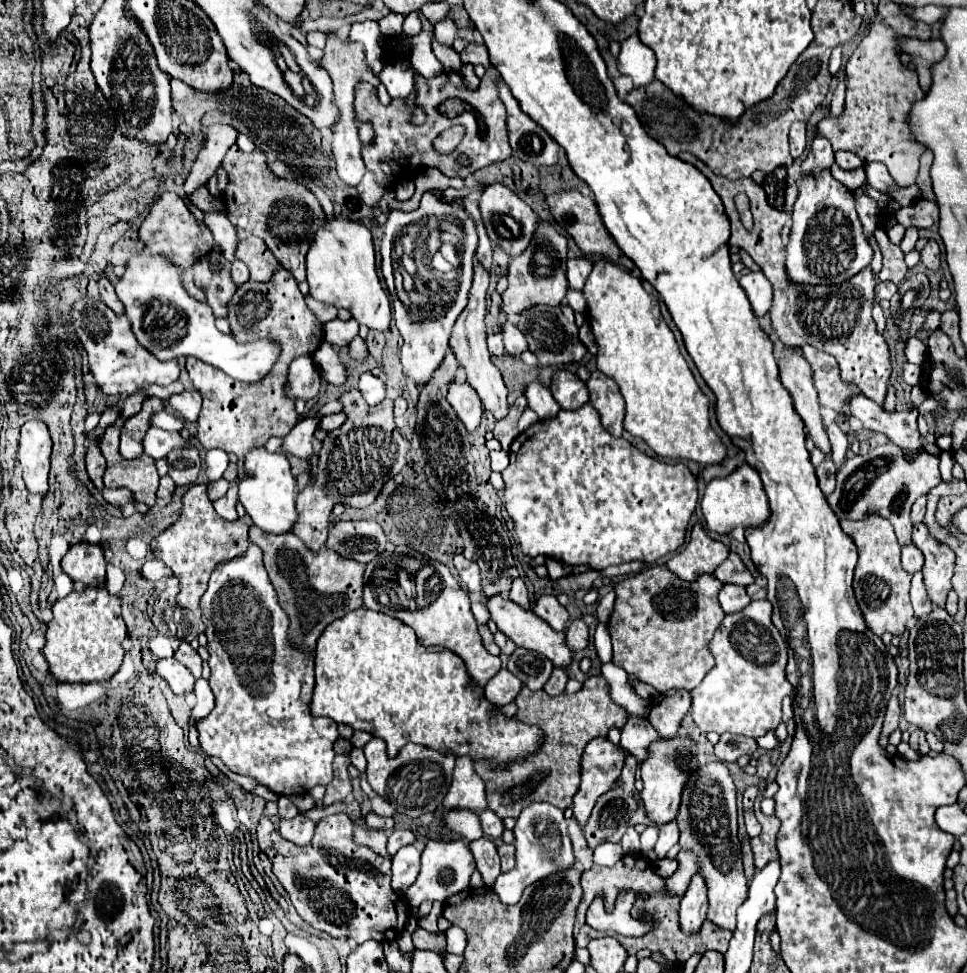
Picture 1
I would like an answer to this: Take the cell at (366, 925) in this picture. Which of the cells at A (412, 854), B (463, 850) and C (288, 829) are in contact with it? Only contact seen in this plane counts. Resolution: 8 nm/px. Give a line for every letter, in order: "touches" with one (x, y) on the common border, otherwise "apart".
A: touches (391, 883)
B: touches (407, 900)
C: touches (295, 843)

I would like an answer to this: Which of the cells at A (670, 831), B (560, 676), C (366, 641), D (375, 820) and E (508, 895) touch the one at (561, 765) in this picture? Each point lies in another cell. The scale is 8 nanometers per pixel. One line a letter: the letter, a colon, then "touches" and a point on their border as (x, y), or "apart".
A: apart
B: touches (552, 694)
C: touches (524, 756)
D: apart
E: touches (539, 801)

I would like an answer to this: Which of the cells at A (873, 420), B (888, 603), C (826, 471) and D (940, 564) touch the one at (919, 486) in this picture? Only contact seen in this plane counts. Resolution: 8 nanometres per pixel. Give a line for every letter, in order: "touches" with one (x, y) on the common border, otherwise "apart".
A: touches (903, 451)
B: touches (881, 516)
C: touches (834, 484)
D: touches (911, 533)

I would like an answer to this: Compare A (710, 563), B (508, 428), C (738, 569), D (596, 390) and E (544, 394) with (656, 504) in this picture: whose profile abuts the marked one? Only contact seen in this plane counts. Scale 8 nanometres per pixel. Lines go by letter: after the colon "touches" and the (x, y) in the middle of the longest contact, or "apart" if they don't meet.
A: touches (674, 552)
B: touches (513, 441)
C: apart
D: touches (601, 422)
E: touches (550, 417)

